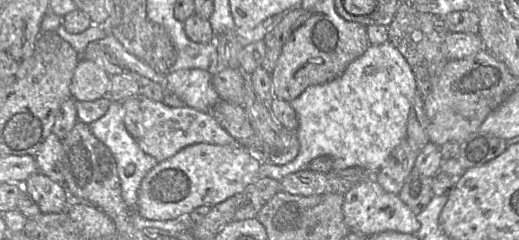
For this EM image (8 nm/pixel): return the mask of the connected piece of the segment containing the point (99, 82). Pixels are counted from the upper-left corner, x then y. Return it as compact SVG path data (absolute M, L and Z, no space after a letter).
M80 57L70 85L76 101L94 101L105 97L110 90L110 75L93 61Z

